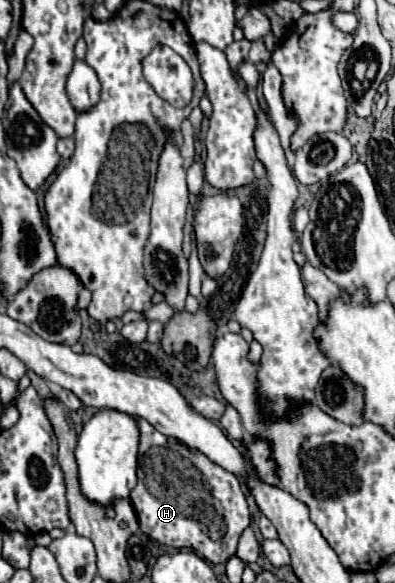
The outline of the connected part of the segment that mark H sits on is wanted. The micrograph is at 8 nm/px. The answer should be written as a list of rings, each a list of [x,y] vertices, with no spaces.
[[[140,420],[138,426],[142,434],[138,484],[130,492],[130,502],[138,516],[140,530],[164,546],[190,548],[212,564],[226,562],[236,554],[240,532],[250,524],[248,504],[238,478],[218,464],[212,464],[202,452],[148,428],[146,420]]]

